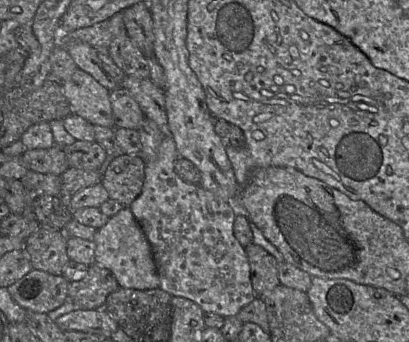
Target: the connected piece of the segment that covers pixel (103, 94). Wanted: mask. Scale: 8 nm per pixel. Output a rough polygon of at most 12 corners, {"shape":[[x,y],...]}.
{"shape":[[78,68],[61,86],[73,114],[115,128],[110,91]]}

